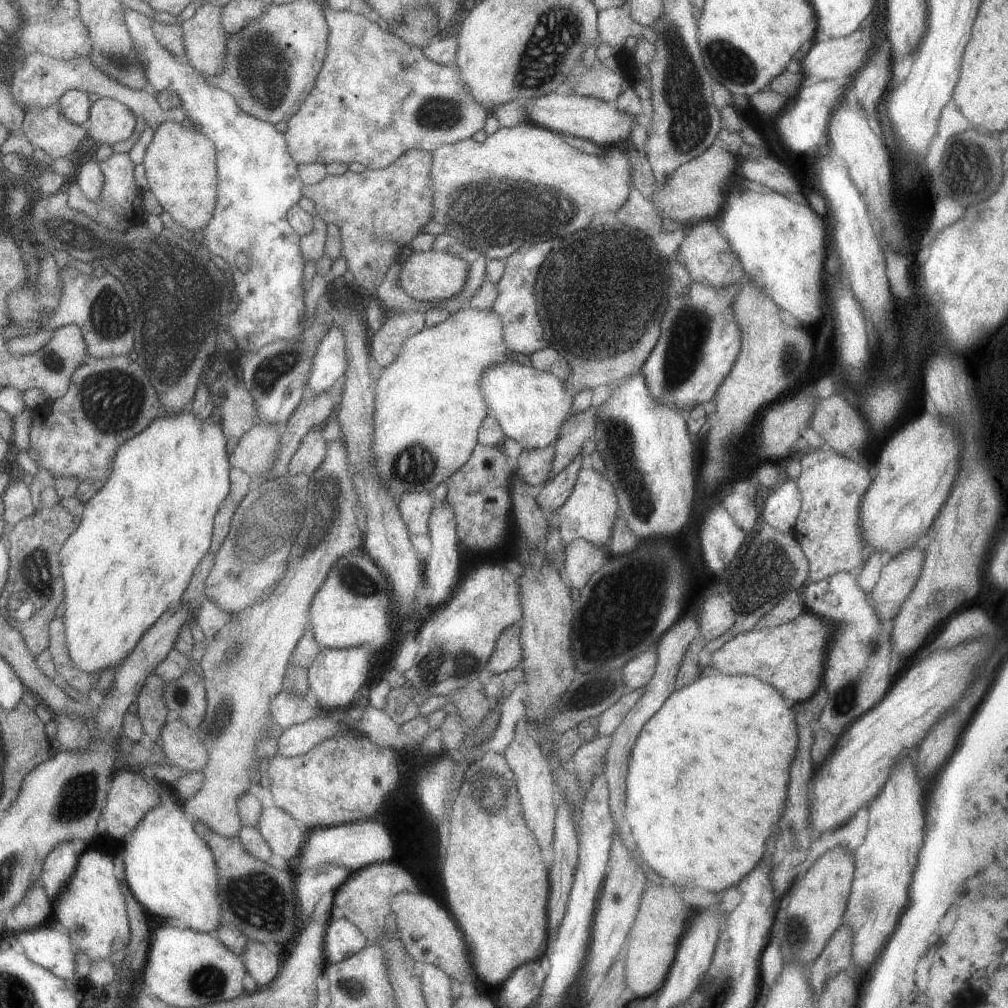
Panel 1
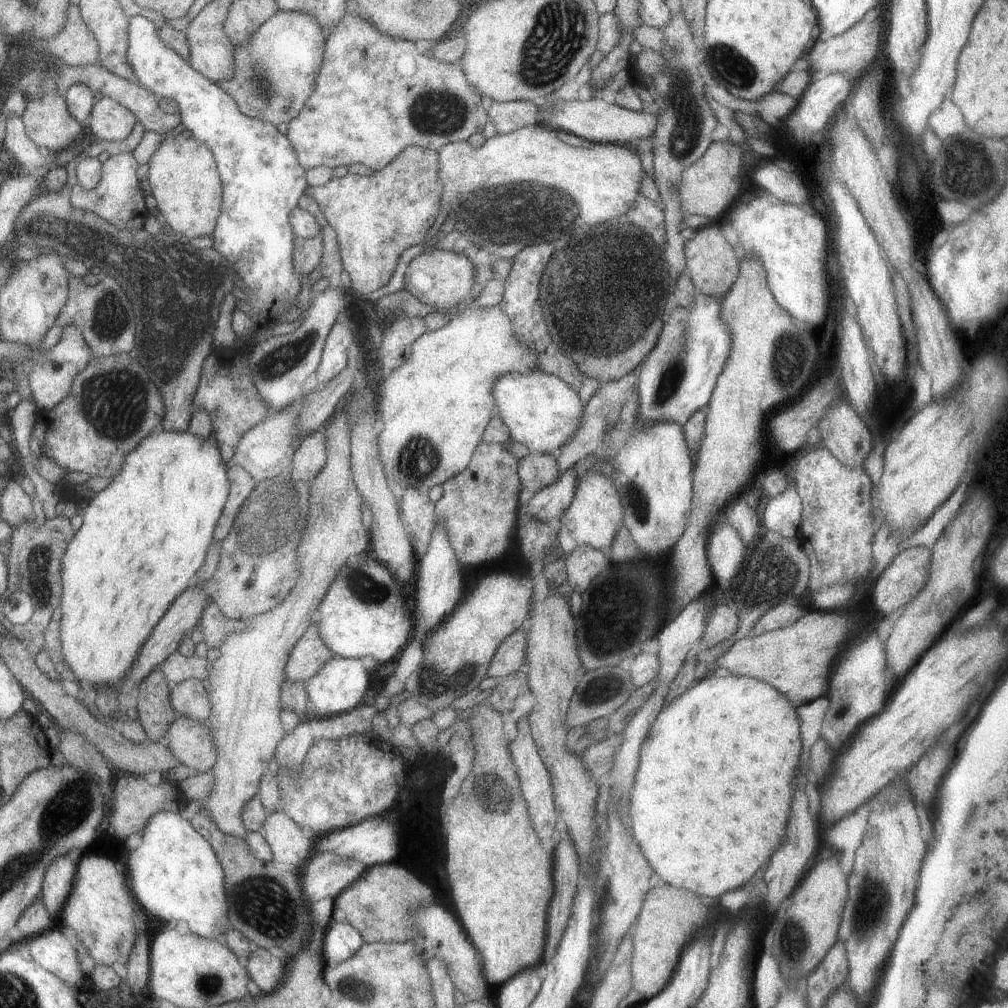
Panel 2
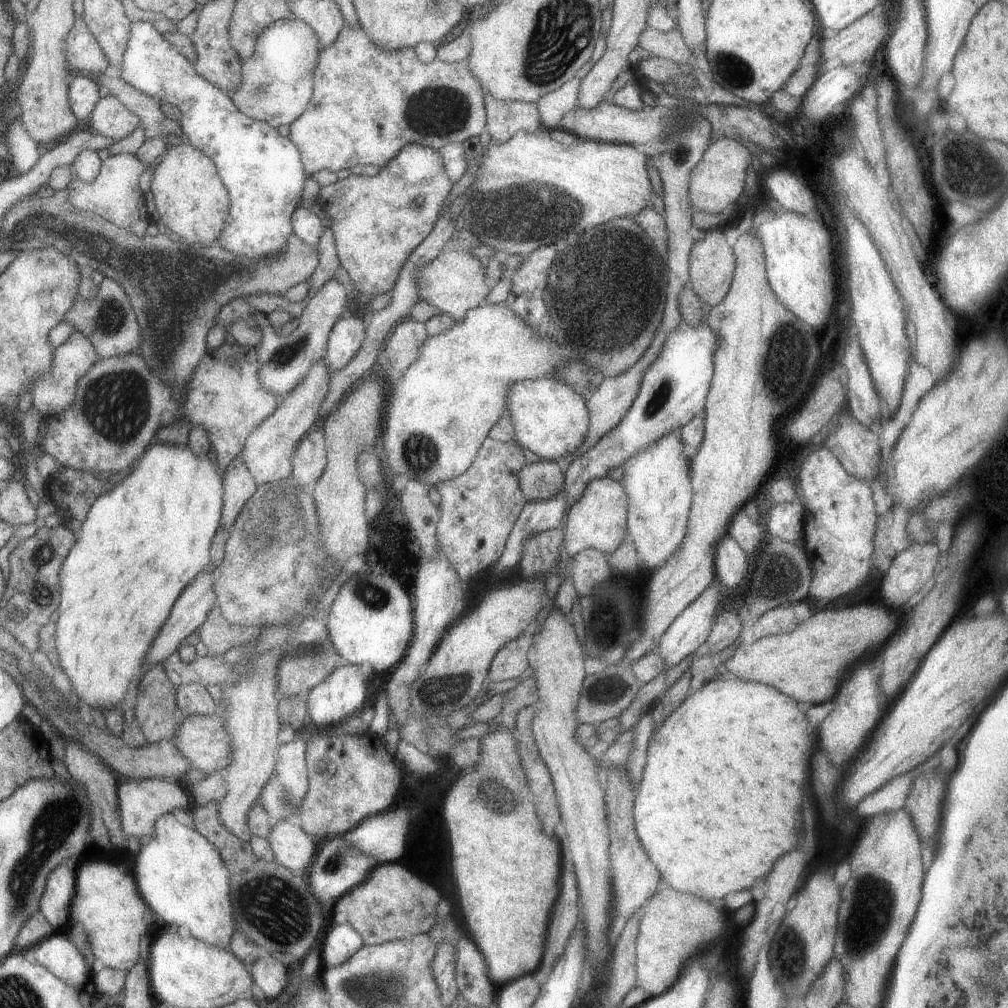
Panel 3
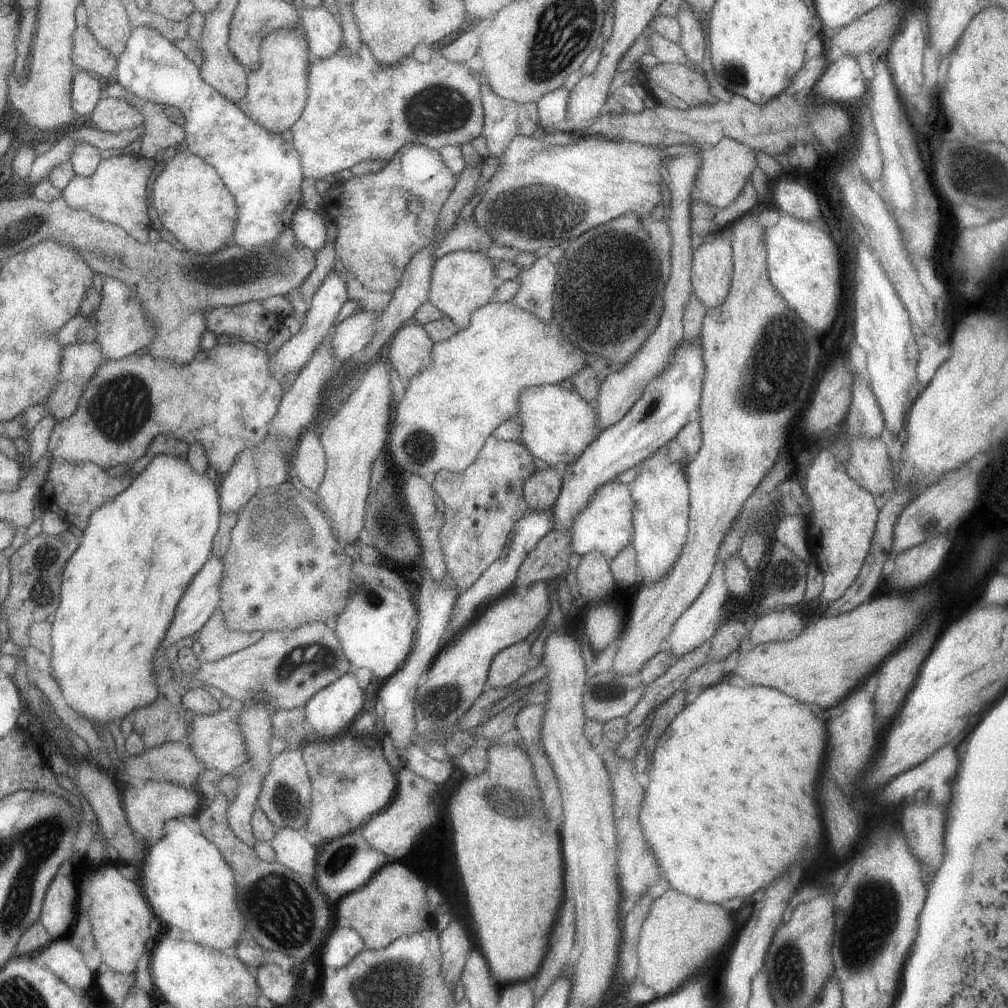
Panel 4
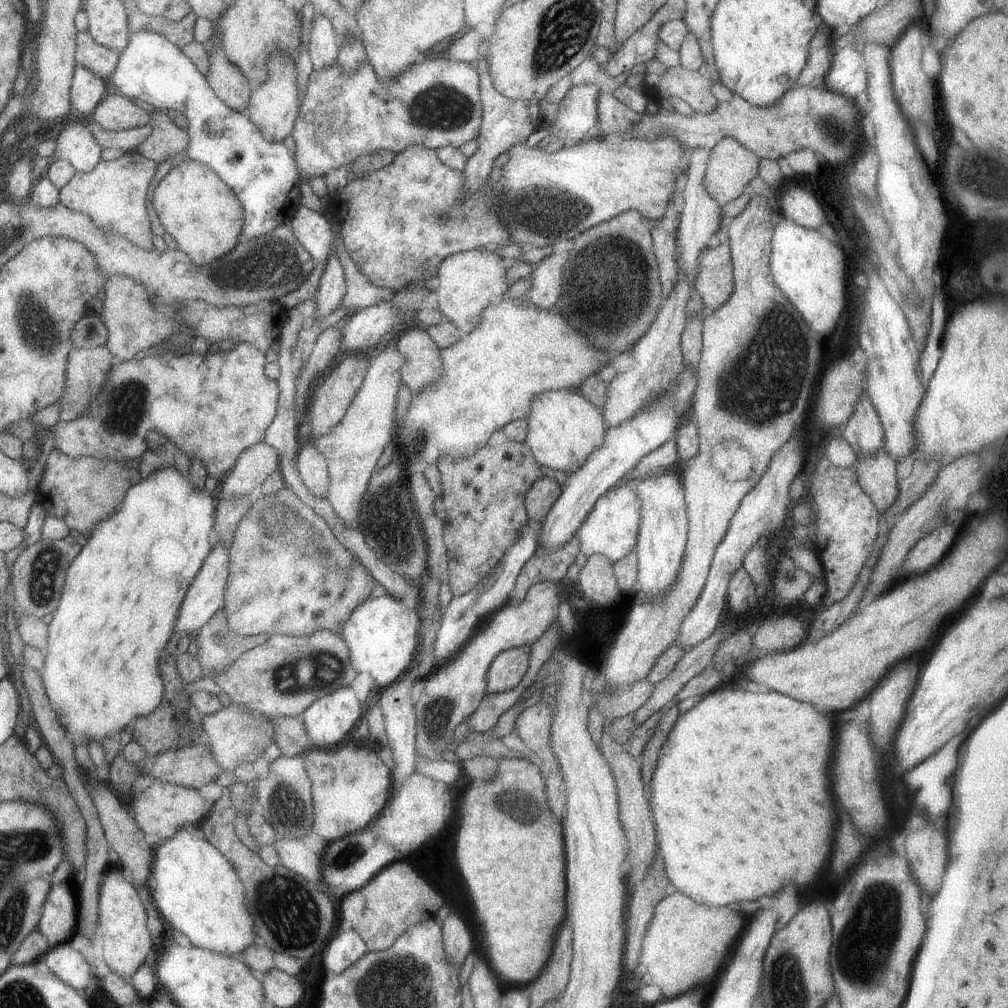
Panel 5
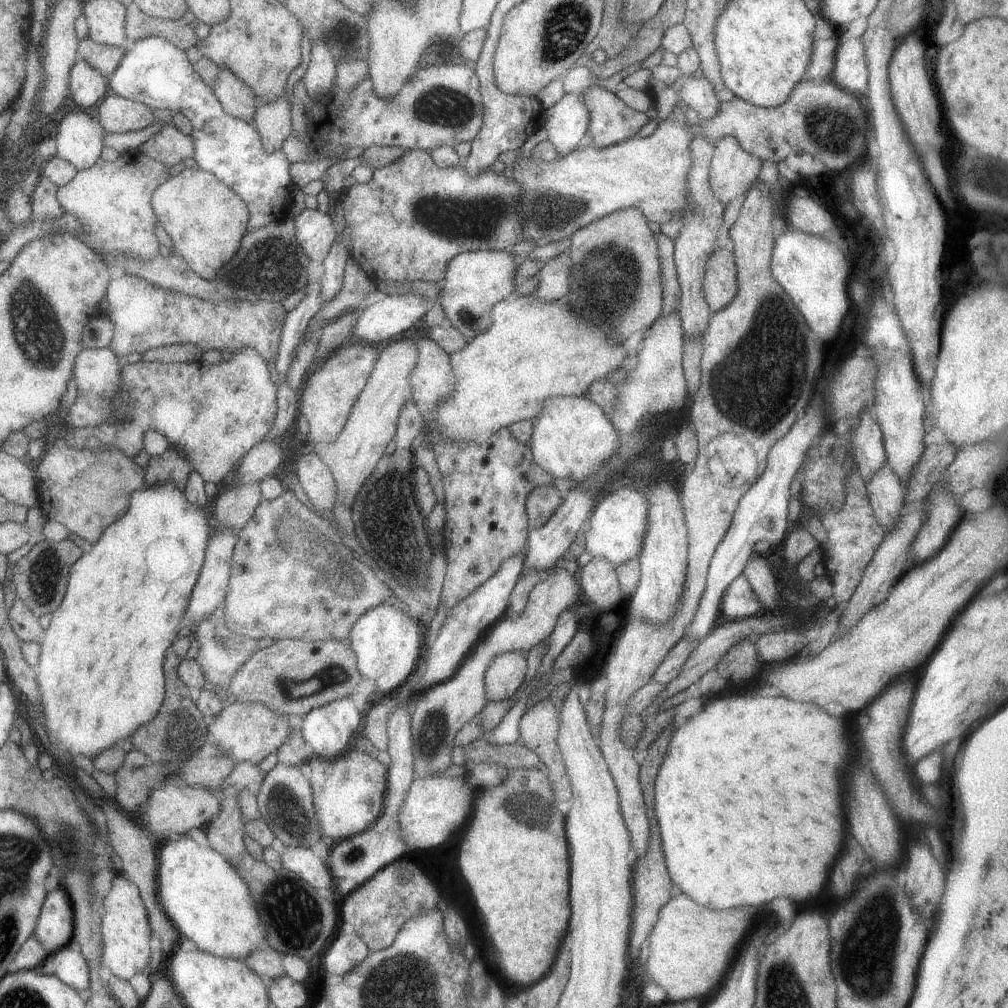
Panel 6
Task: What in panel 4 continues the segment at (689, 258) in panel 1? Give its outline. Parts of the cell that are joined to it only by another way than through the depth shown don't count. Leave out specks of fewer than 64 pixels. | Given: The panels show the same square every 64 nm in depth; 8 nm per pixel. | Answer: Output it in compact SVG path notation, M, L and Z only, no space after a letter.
M713 232L713 242L701 242L693 248L691 288L707 308L717 308L725 302L733 278L733 248L731 242Z

